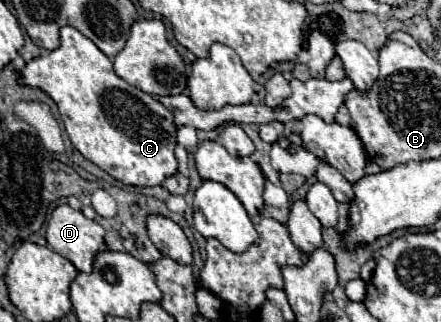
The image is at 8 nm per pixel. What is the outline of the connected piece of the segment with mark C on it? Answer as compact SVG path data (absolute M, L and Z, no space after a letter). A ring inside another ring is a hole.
M63 27L59 49L27 63L19 81L43 89L57 103L73 147L123 185L163 185L167 177L177 173L173 113L155 97L119 79L111 59L77 29Z

